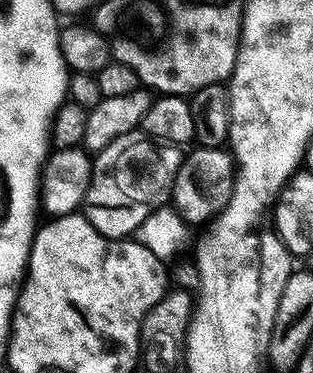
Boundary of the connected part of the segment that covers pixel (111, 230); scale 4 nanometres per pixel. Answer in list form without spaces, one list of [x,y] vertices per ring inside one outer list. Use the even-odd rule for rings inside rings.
[[[132,138],[130,141],[115,139],[110,145],[109,154],[106,156],[108,159],[103,163],[103,196],[99,199],[97,226],[109,239],[122,239],[138,232],[140,221],[145,218],[149,209],[168,206],[173,181],[177,177],[177,169],[183,163],[184,152],[178,146],[160,145],[150,138],[140,138]],[[127,207],[135,207],[136,219],[131,219],[131,211]]]

